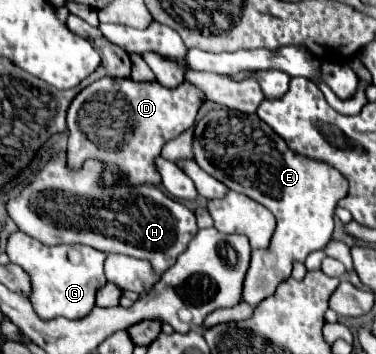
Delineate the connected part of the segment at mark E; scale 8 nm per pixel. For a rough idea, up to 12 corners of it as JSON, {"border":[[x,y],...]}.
{"border":[[258,114],[196,120],[204,172],[276,216],[252,250],[256,306],[330,242],[348,194],[336,168],[290,150]]}

